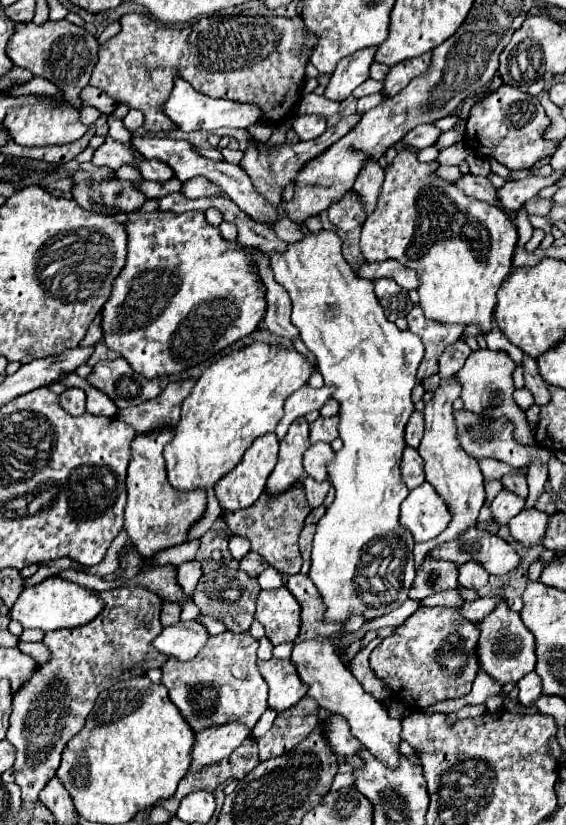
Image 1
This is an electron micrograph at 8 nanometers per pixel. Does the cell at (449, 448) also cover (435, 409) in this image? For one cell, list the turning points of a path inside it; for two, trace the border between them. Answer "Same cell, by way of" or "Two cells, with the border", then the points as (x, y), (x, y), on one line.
Same cell, by way of (445, 429)

